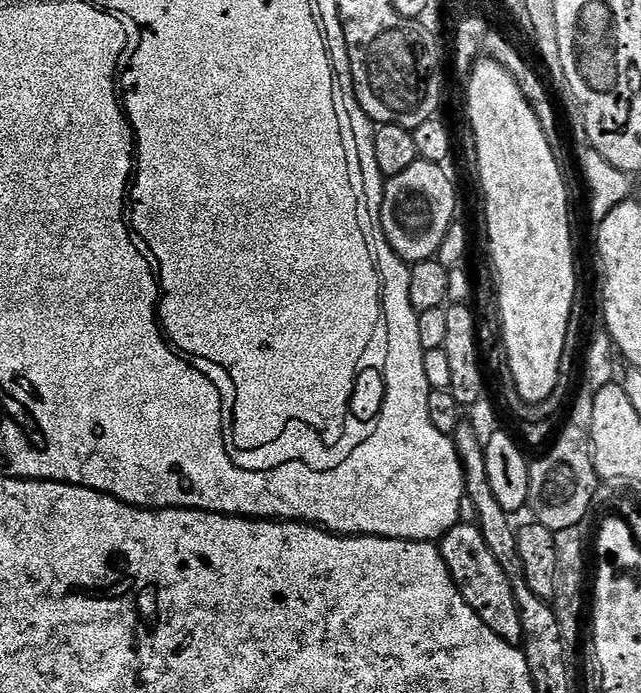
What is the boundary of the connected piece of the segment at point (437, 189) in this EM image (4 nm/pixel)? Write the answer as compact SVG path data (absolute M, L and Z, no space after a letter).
M417 158L414 166L402 170L402 174L387 177L384 185L380 225L388 245L409 265L433 259L440 251L442 238L446 238L446 230L457 219L456 188L444 170L439 164Z

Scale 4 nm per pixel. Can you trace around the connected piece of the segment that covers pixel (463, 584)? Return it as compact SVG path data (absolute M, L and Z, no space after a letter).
M457 522L449 532L445 532L438 541L438 547L446 566L450 570L450 578L454 578L454 586L458 586L458 594L466 598L466 606L490 626L498 638L519 645L522 638L522 622L518 619L518 602L514 602L514 590L510 586L510 578L506 578L502 566L486 546L486 538L482 538L482 530L475 523Z

